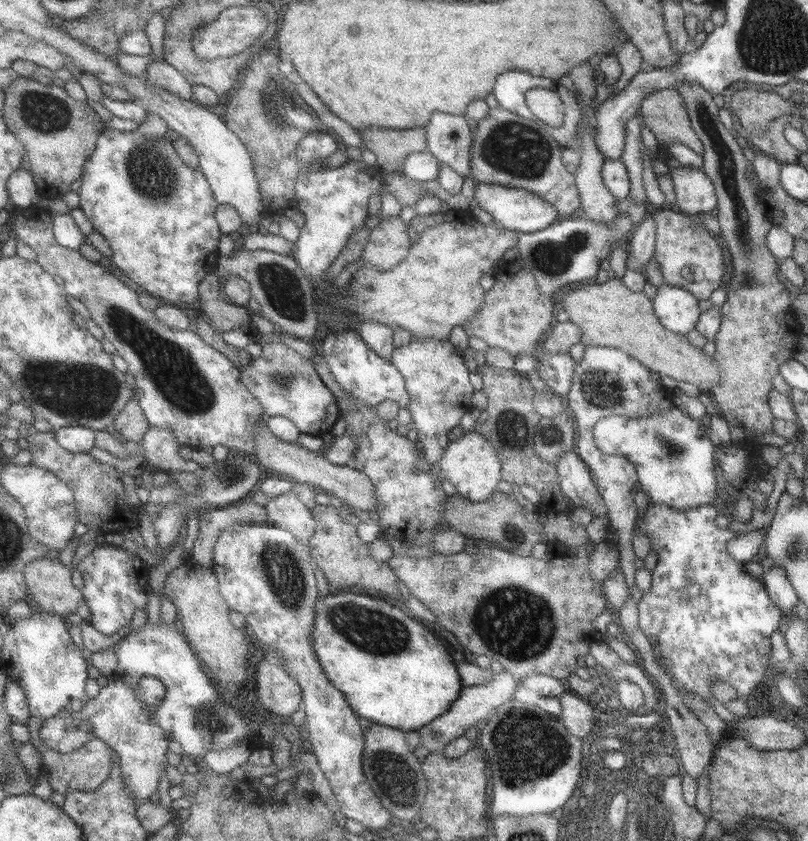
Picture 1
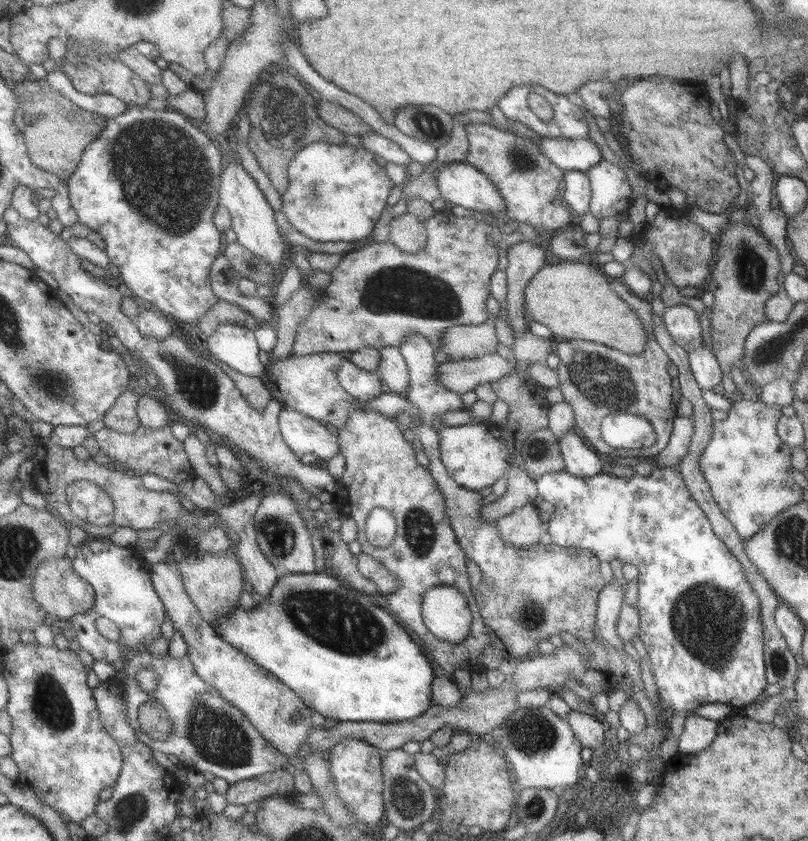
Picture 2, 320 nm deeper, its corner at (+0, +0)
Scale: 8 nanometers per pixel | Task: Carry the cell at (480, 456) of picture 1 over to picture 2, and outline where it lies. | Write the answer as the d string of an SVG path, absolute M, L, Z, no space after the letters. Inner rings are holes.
M466 423L443 428L440 433L442 460L450 476L461 486L479 492L489 491L510 470L514 452L503 437L497 438L489 423Z

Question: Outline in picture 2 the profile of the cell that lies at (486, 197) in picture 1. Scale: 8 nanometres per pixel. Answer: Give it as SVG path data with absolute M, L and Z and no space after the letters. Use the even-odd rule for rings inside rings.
M457 161L441 165L436 170L436 180L440 188L441 197L452 204L462 206L471 211L493 213L499 221L508 220L506 202L498 186L481 170L466 161Z

